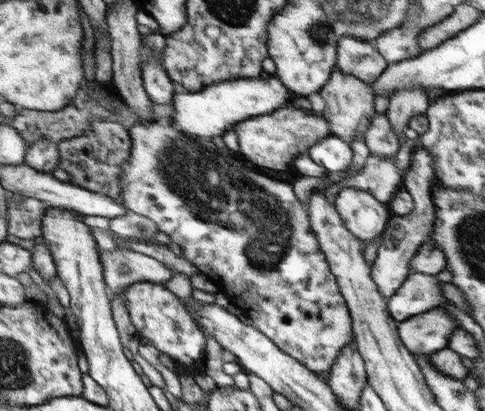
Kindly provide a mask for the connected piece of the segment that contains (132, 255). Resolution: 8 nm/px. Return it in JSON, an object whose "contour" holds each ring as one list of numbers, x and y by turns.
{"contour":[[99,247,99,252,101,253,102,263,104,264,105,282,107,283,107,290,111,298,113,318,118,326,123,346,133,354,134,362,140,365,145,375,152,382,152,385,157,385,162,389,166,389,166,383,164,383,162,373,160,373,154,365,150,365,150,363,140,355,140,351,138,351,141,337,138,333,138,329,136,329,136,326,132,323,131,315,124,298,124,292,126,292,126,288,140,281,154,282,163,286,168,285,167,281,172,279,175,271,168,269,164,263,160,263,160,261,154,259,154,257,149,257,148,255,144,255,144,253,138,253,129,249,121,249,117,247,114,251,106,251]]}

